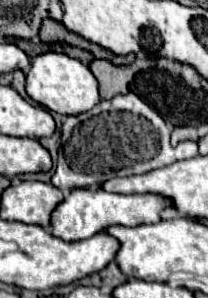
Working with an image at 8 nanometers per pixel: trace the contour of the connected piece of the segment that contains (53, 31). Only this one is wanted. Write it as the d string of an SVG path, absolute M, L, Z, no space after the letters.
M46 19L46 21L42 23L42 27L40 27L40 39L42 39L44 43L68 43L68 45L72 45L72 47L86 49L86 51L90 51L96 59L106 59L106 61L112 61L112 63L116 63L116 65L126 65L126 63L128 63L128 57L118 57L118 55L114 55L114 53L110 53L110 51L106 51L106 49L102 49L102 47L98 47L98 45L82 39L80 35L74 35L74 33L68 31L62 23L56 23L56 21L52 21L52 19Z

